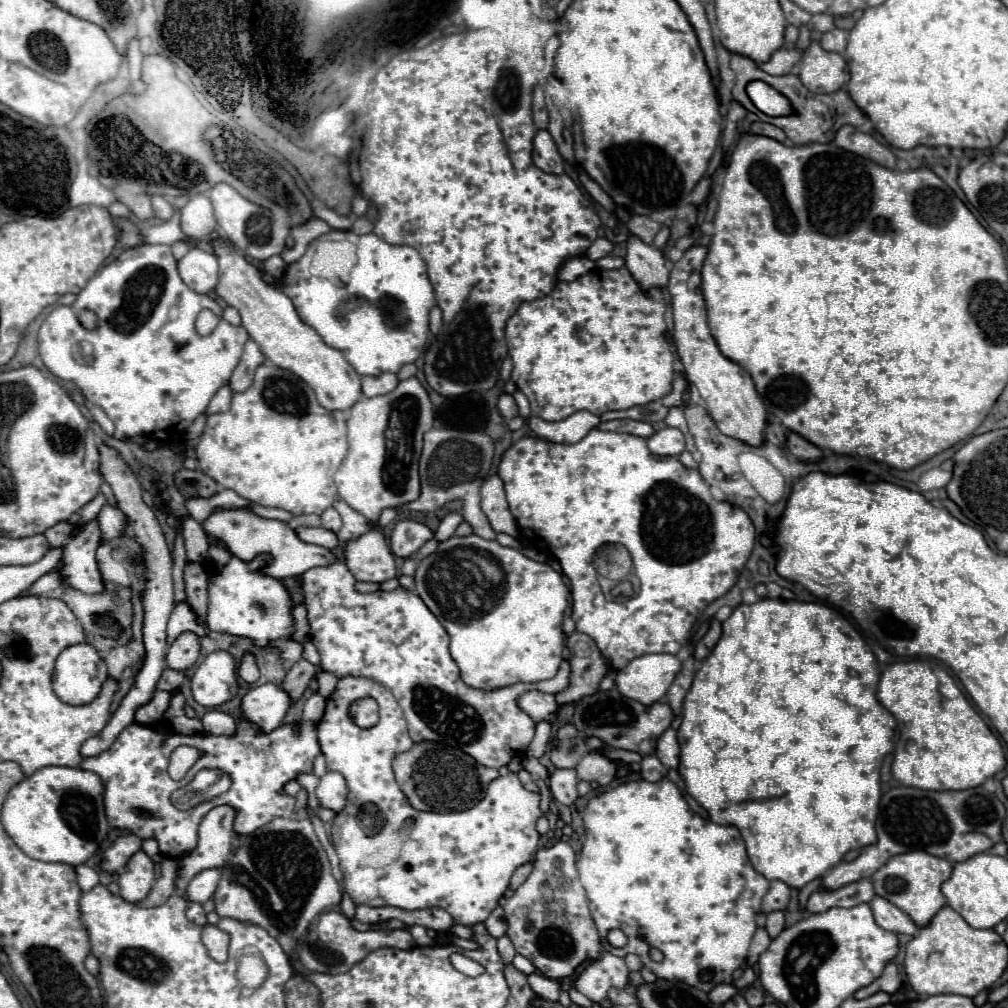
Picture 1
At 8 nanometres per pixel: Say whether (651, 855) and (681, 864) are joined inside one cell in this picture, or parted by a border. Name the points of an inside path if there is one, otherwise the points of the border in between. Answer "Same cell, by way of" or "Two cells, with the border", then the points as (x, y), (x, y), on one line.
Same cell, by way of (647, 864), (672, 869)

